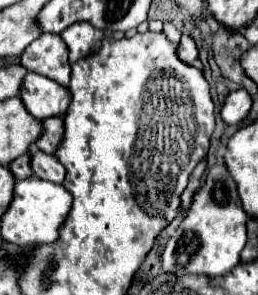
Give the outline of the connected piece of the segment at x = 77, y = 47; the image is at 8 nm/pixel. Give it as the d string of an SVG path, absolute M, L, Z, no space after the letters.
M76 22L70 28L66 28L60 38L66 42L68 50L70 50L70 62L76 62L84 56L88 56L90 52L94 52L102 40L102 30L92 28L92 24L88 22Z

